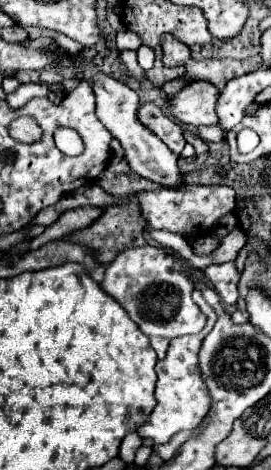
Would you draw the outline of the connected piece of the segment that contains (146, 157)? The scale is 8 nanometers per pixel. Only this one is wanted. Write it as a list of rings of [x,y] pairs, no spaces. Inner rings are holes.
[[[45,45],[41,47],[43,53],[51,55],[59,67],[79,67],[81,73],[83,73],[83,79],[87,83],[91,83],[93,87],[93,93],[97,97],[97,113],[99,113],[99,119],[107,125],[107,129],[111,131],[113,137],[117,137],[125,149],[125,159],[129,163],[129,167],[139,173],[141,177],[145,179],[151,179],[151,181],[157,181],[157,183],[163,183],[163,185],[169,185],[169,187],[177,187],[179,181],[181,181],[181,173],[179,173],[179,167],[177,167],[177,155],[173,155],[167,145],[149,129],[145,127],[139,117],[137,117],[137,111],[139,111],[139,95],[129,89],[125,83],[105,75],[103,71],[97,69],[97,65],[93,61],[85,61],[81,55],[69,55],[65,49],[61,47],[55,47],[55,45]]]

